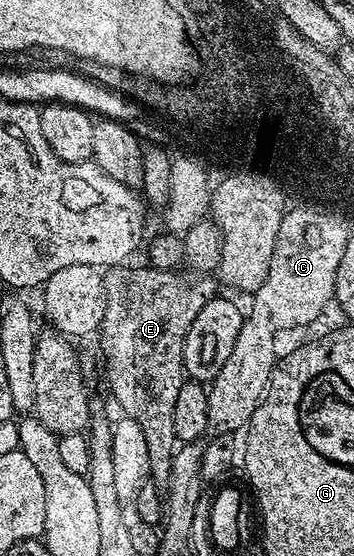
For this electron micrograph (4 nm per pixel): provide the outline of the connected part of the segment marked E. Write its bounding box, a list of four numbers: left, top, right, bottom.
[99,267,218,487]

